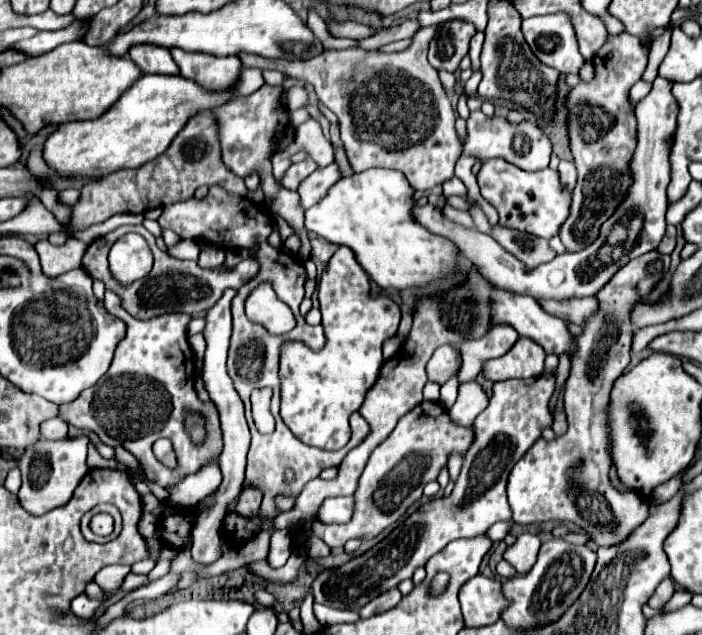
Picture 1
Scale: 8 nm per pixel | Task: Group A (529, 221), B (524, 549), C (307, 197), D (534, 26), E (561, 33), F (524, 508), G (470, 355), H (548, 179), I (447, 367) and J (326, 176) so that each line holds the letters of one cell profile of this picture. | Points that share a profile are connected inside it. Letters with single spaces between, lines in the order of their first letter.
A H
B
C J
D E
F
G
I

